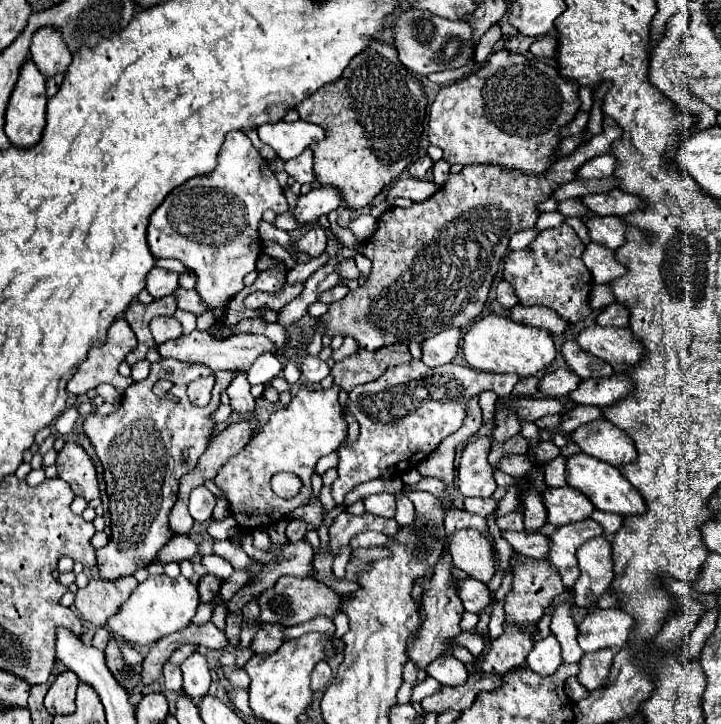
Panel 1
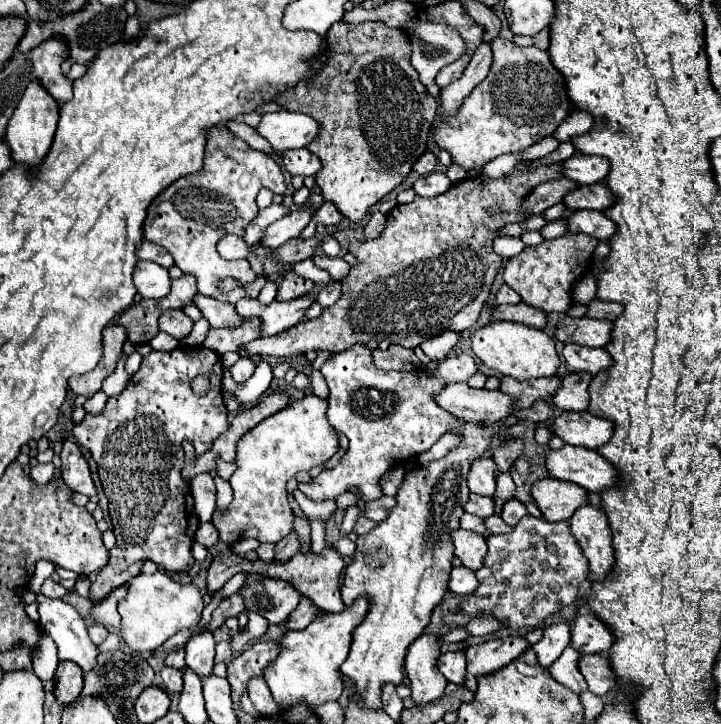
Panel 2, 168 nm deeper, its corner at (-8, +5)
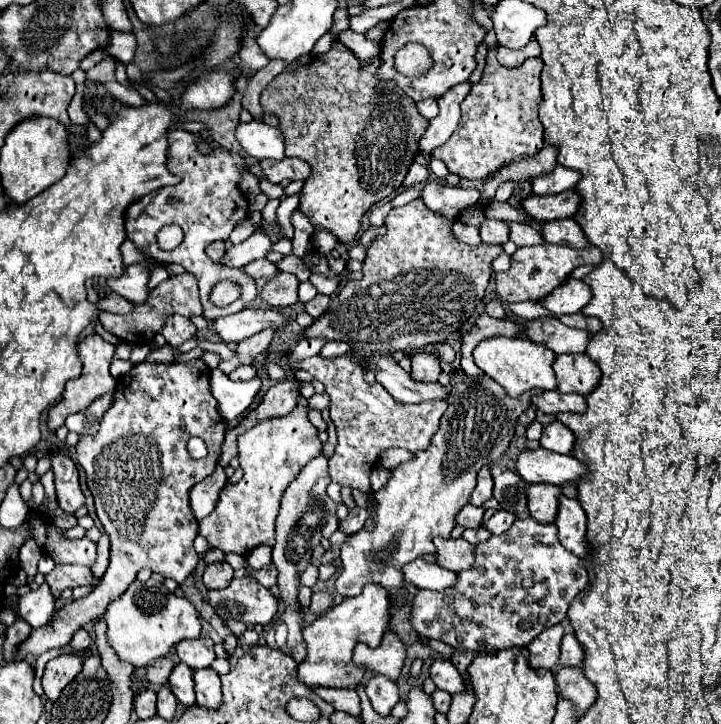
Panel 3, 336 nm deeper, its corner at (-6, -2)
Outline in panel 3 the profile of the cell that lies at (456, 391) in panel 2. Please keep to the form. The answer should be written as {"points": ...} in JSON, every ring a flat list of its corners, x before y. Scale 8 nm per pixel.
{"points":[[371,356,365,358,365,364,377,364,377,380,389,394,393,394,393,398,401,402,419,404,425,400,447,400,449,396,449,388,439,382,413,382,409,372,405,372,391,356]]}

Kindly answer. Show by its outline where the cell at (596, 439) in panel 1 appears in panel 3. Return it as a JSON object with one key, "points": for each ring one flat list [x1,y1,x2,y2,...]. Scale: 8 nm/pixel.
{"points":[[549,422,543,426,543,436,541,436,541,446,559,452,559,454,571,454,573,444,575,444,575,434,561,422]]}

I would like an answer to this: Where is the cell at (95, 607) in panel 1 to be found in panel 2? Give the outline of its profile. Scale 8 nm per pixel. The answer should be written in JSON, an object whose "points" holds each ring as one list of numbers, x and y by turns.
{"points":[[111,593,107,599,101,603,93,605,93,617,97,623,103,623,105,627,119,627,119,613,117,613,117,603,125,597,125,593]]}

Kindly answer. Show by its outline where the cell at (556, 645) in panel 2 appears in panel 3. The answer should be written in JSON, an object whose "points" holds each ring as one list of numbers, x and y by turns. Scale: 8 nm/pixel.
{"points":[[551,626,543,630,529,648,529,664,533,668,545,668,545,670,557,670,559,668,559,654,561,654,561,638,563,638,563,626]]}

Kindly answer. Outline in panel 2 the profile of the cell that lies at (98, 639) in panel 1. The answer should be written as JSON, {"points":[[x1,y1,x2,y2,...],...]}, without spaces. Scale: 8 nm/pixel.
{"points":[[95,623,95,625,89,625,89,627,87,627,87,631,89,631,89,635,91,635,91,641,93,641,95,645,99,645,101,641,105,641,105,637,109,635,109,631,107,631,103,625,99,625,99,623]]}

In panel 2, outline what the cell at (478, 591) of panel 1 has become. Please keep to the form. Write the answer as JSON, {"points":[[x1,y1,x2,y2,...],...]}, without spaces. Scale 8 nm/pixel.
{"points":[[453,567,449,573,449,591,457,593,457,595,467,595,473,593,477,589,479,581,475,579,475,573,467,567]]}

